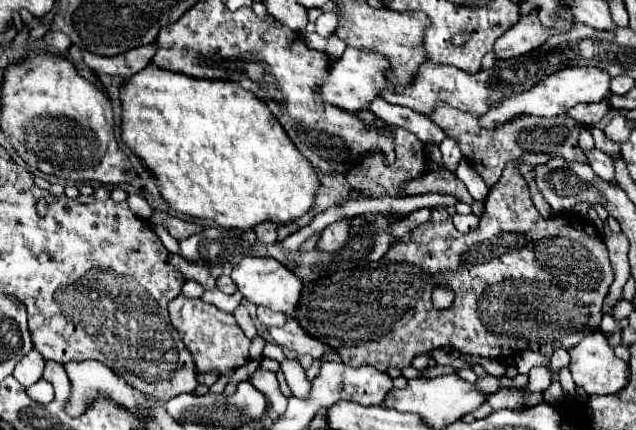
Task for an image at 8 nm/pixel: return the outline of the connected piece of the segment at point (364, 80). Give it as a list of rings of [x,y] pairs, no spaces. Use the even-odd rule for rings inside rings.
[[[347,48],[345,54],[339,58],[339,62],[335,64],[335,68],[329,72],[325,84],[319,88],[319,96],[347,112],[359,112],[359,110],[367,110],[369,104],[381,96],[383,88],[393,88],[391,82],[387,80],[387,70],[391,68],[391,64],[387,62],[387,58],[383,58],[379,52],[373,50],[359,50],[359,48]]]

